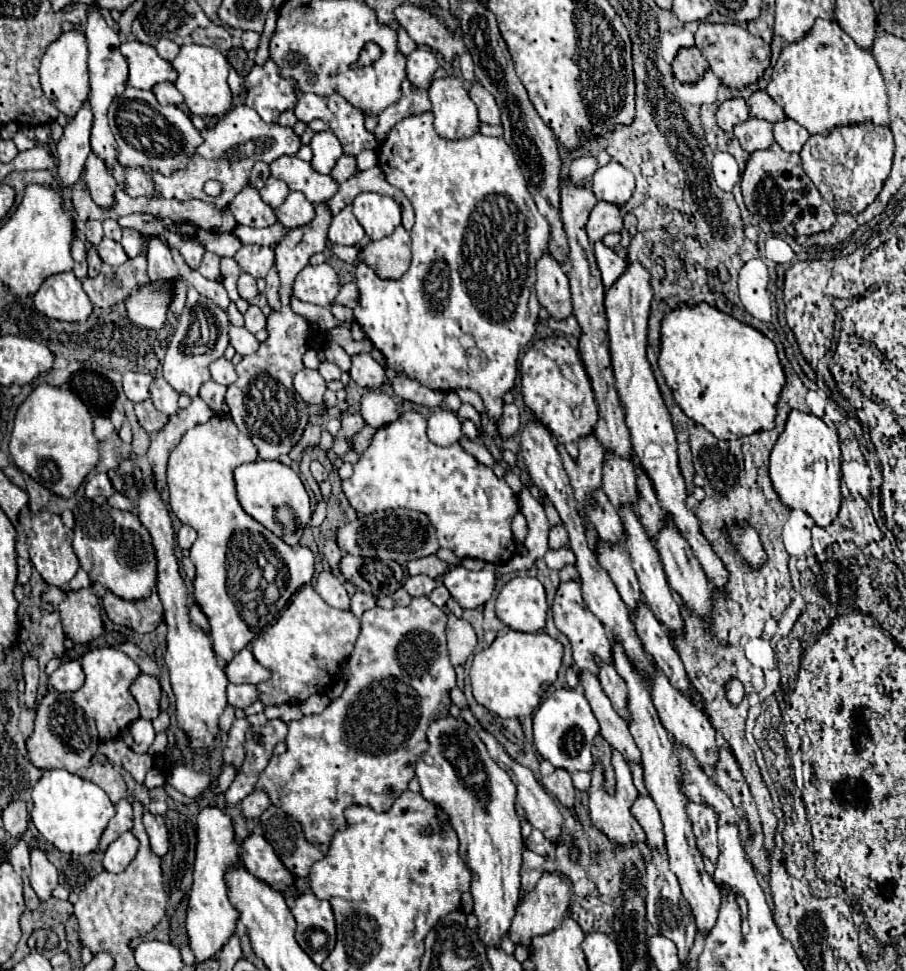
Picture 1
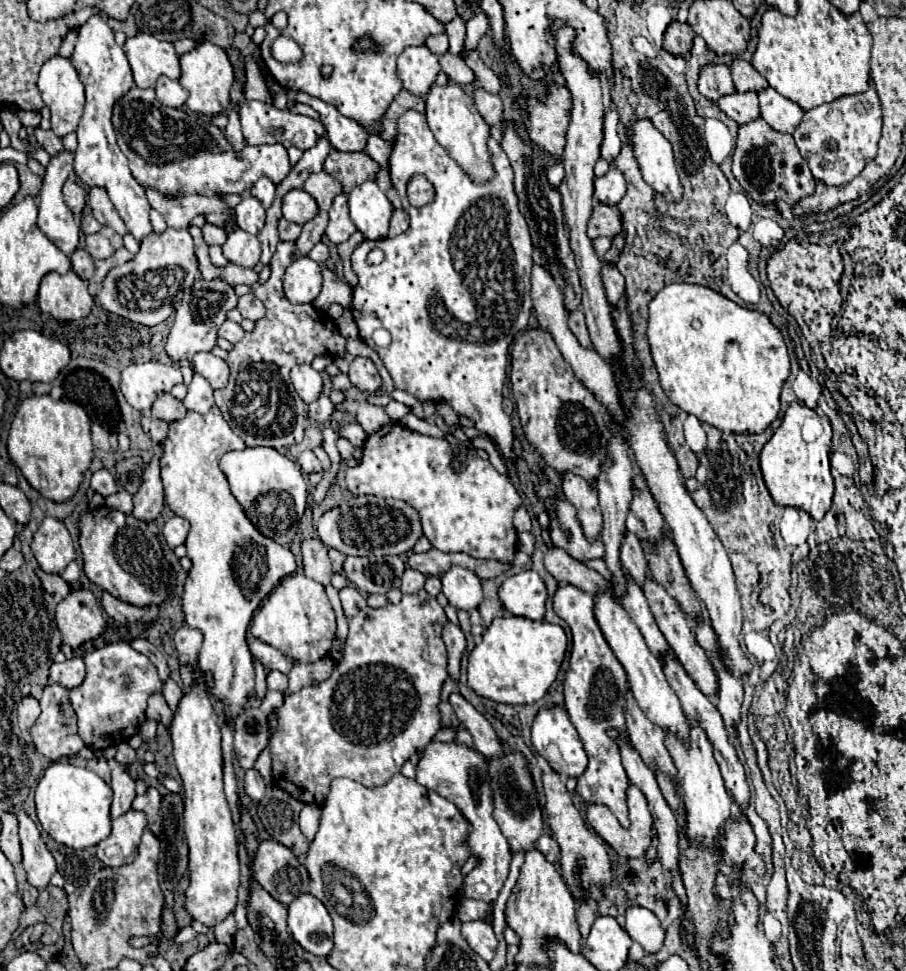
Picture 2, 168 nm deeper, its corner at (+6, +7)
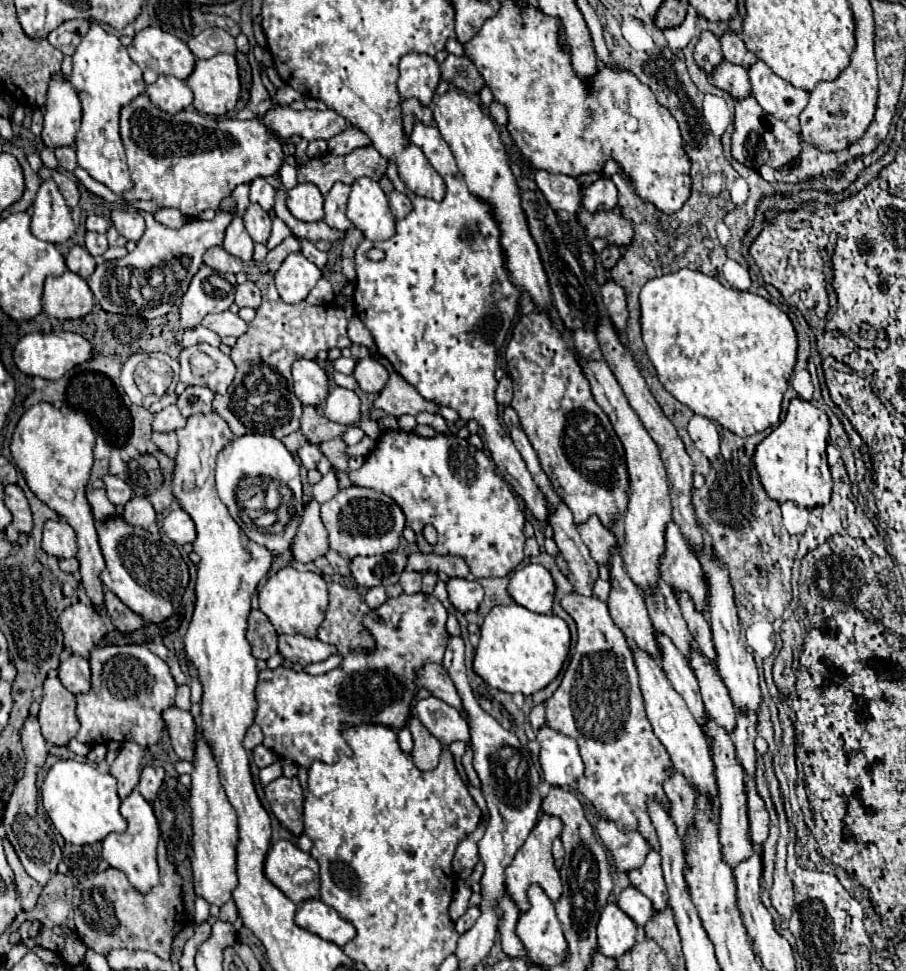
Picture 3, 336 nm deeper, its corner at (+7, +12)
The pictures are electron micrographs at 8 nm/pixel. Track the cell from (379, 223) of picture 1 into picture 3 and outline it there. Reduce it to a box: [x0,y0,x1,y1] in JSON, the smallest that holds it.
[346,177,396,241]

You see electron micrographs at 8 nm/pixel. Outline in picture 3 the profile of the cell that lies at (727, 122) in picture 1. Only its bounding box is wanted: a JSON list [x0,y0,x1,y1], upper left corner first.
[694,33,724,77]

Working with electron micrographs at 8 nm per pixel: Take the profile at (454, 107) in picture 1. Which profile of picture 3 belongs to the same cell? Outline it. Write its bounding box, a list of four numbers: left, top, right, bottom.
[432,87,552,311]

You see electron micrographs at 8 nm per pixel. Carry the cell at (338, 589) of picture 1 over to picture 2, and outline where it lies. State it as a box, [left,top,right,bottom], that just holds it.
[301,538,331,586]

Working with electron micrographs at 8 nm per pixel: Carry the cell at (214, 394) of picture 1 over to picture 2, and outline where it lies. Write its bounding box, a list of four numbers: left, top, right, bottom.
[183,374,215,414]

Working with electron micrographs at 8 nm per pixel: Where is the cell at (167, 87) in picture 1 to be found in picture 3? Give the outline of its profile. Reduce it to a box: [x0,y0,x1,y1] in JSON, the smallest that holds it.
[146,75,192,113]

